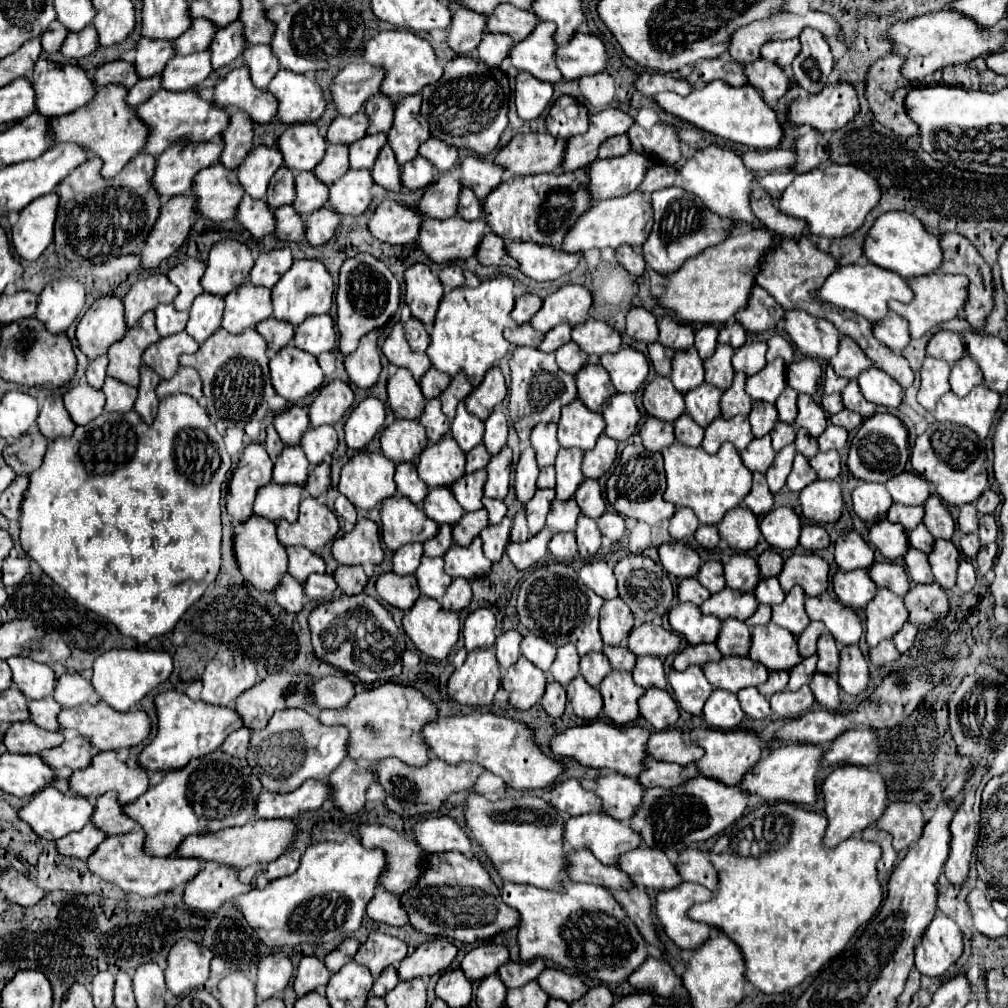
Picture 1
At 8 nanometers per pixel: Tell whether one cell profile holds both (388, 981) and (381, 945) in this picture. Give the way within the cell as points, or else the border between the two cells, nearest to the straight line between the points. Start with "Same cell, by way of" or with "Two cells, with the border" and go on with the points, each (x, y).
Two cells, with the border (375, 977), (380, 976), (381, 972), (385, 971), (385, 968), (388, 968), (392, 965), (397, 966)

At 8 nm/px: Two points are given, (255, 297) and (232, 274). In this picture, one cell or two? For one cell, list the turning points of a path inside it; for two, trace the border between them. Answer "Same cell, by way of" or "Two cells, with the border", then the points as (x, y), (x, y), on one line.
Two cells, with the border (223, 298), (225, 296), (228, 296), (231, 292), (236, 291), (237, 288), (240, 288), (245, 284), (248, 284), (250, 281)

